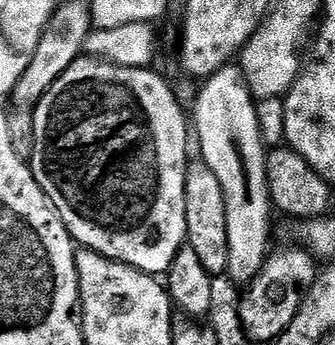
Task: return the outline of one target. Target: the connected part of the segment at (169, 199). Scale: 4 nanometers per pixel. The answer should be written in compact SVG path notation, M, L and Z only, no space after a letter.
M81 57L50 85L48 92L40 99L32 111L34 117L34 149L30 166L36 184L46 193L46 197L54 205L66 229L72 234L73 240L81 248L96 251L119 263L130 265L134 269L144 271L148 275L163 276L170 269L177 253L186 245L188 230L186 229L186 169L190 162L188 156L188 135L190 139L190 119L184 116L180 103L168 83L152 69L142 67L115 67L102 59Z

